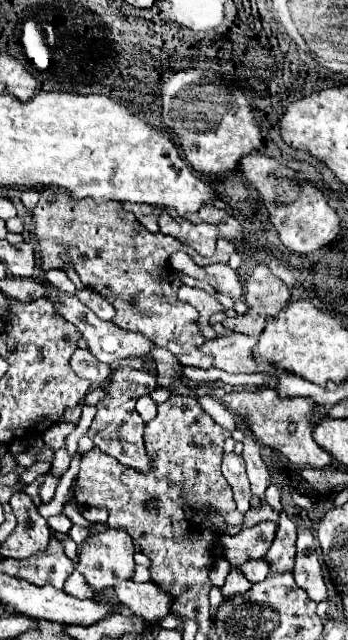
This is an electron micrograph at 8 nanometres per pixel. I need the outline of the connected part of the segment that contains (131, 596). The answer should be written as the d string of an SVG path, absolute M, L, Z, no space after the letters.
M122 581L114 585L114 593L118 601L122 601L126 607L130 607L138 617L142 619L160 619L168 615L170 597L166 593L160 593L152 581L148 583L136 583L136 581Z

